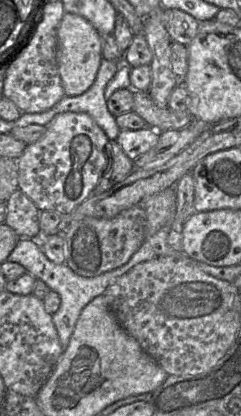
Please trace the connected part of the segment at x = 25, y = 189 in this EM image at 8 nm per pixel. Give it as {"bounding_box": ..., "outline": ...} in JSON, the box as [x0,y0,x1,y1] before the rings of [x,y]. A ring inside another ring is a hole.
{"bounding_box":[16,112,111,215],"outline":[[[63,112],[46,125],[44,135],[35,143],[27,145],[16,161],[19,190],[29,197],[40,211],[55,211],[68,215],[93,194],[107,165],[111,166],[110,140],[87,113]]]}

